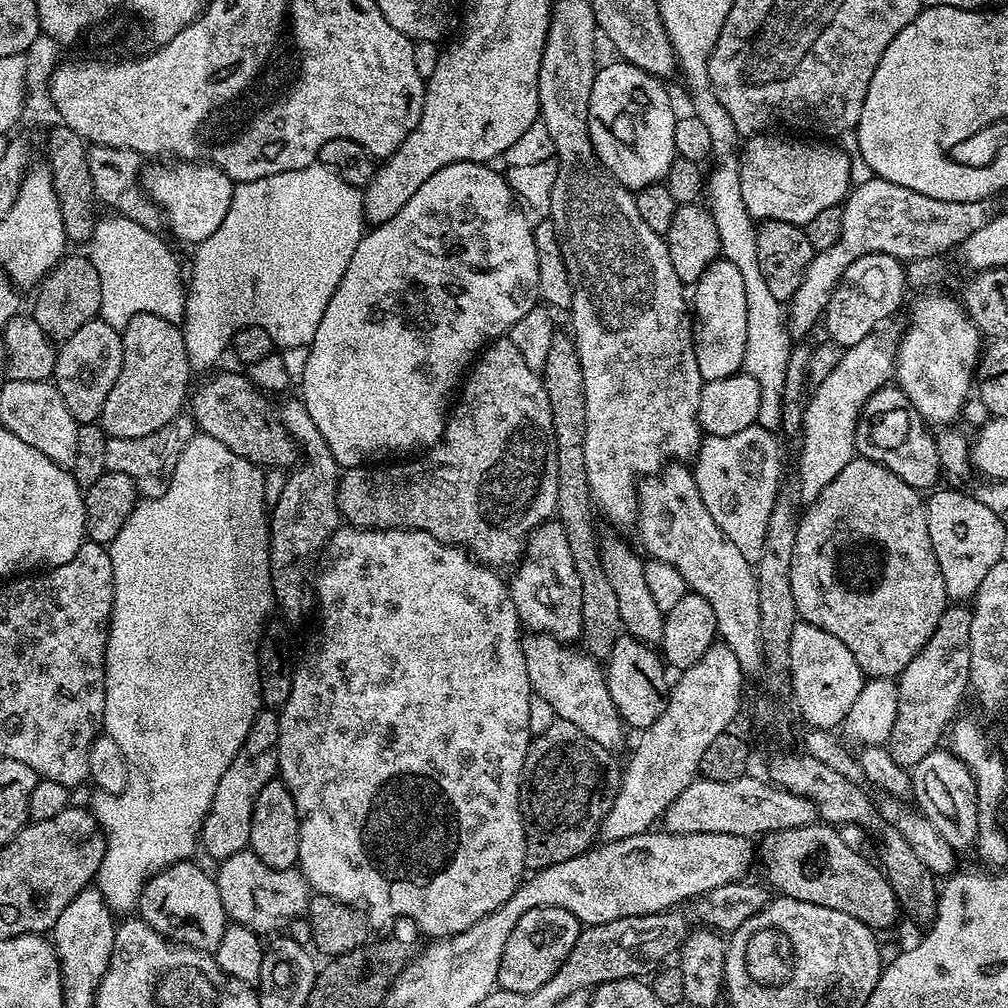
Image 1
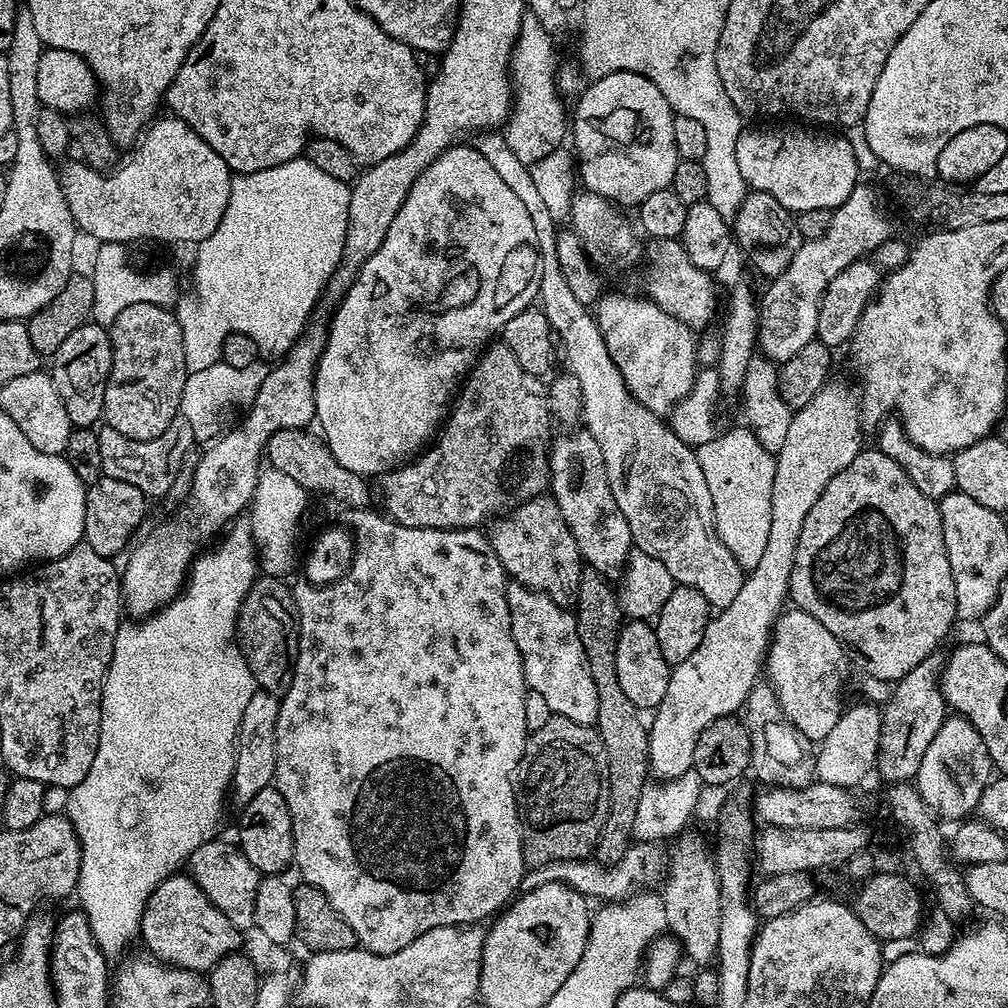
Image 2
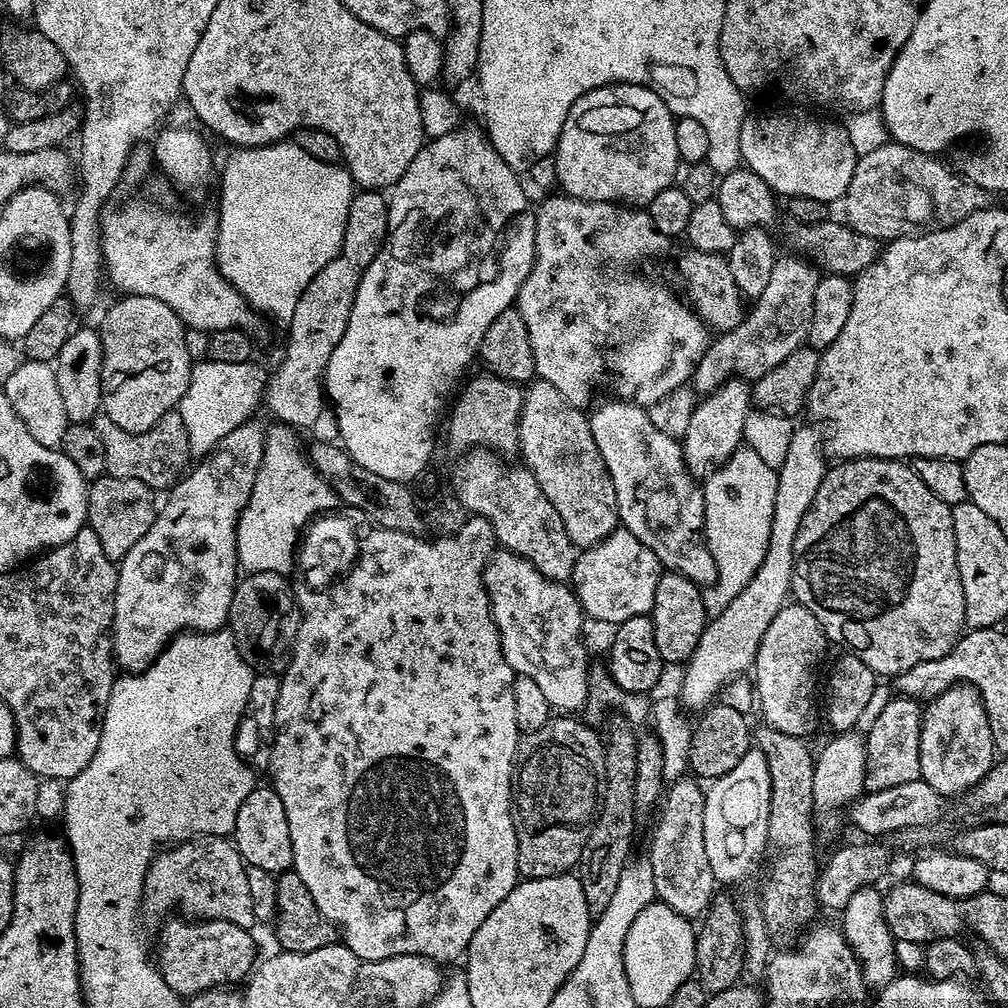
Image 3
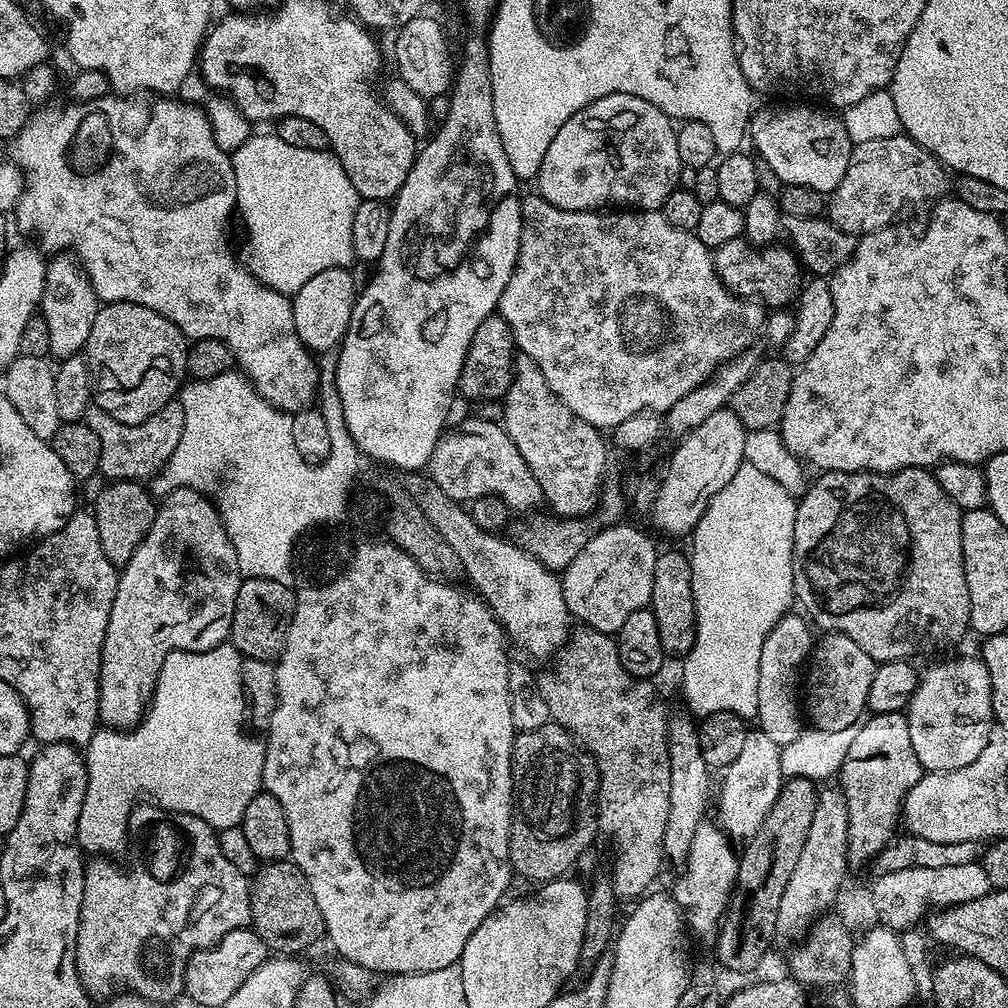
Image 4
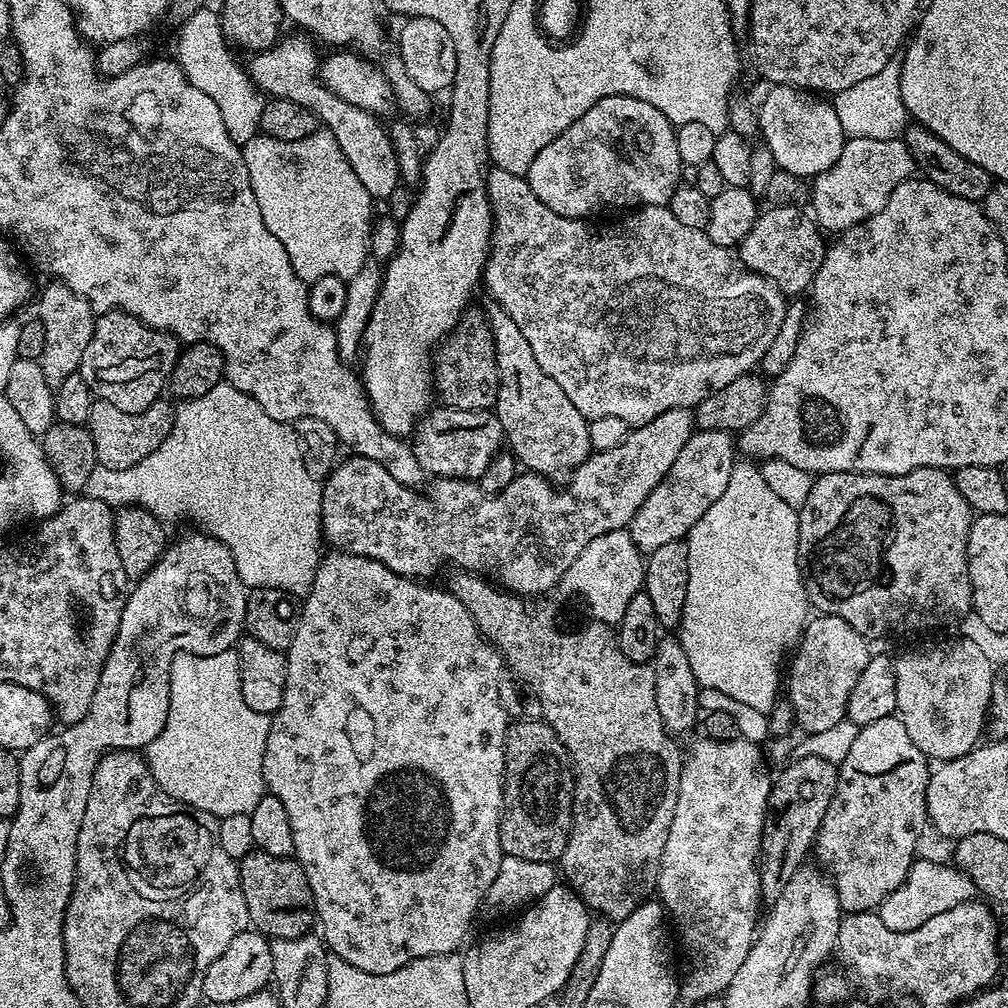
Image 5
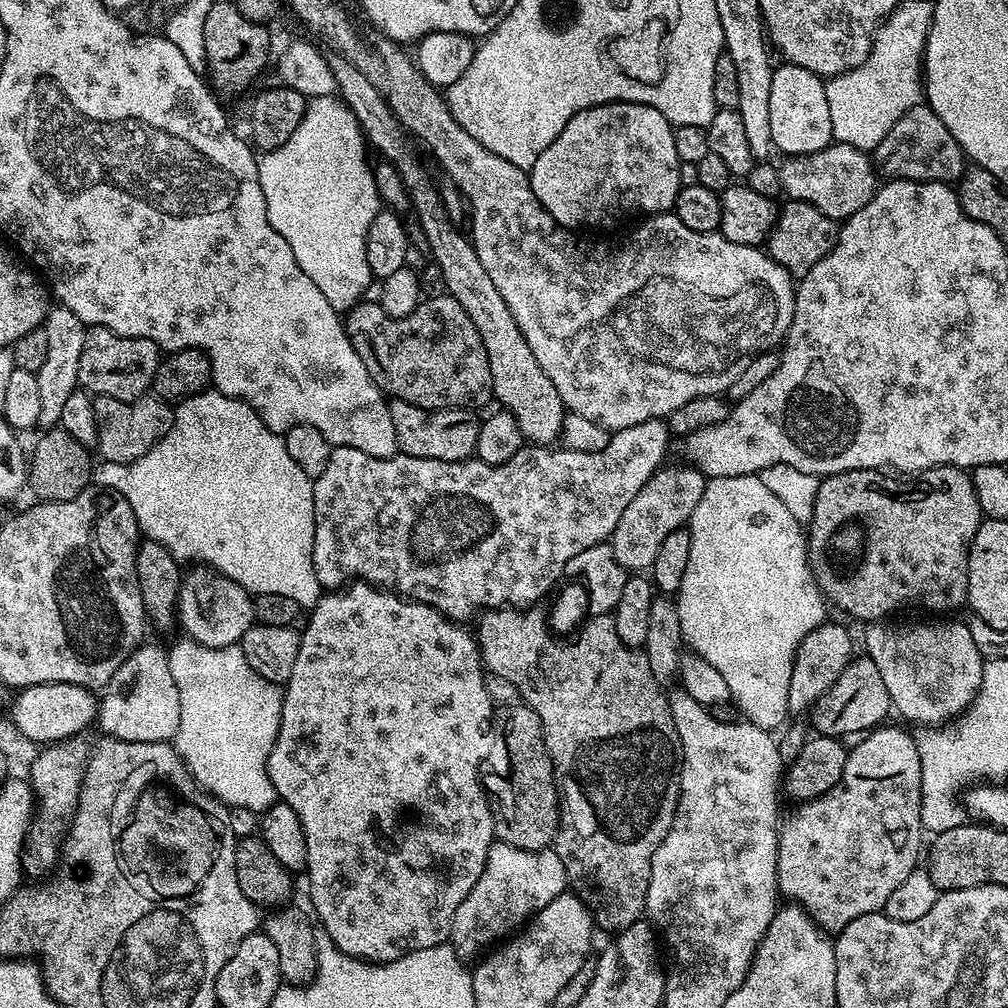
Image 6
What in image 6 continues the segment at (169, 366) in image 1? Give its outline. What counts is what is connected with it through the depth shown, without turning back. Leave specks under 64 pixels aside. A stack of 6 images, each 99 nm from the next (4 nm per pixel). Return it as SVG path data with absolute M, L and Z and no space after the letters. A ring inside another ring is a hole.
M89 327L84 333L82 358L78 358L79 387L96 396L138 400L152 388L162 350L150 338L119 336L109 328Z

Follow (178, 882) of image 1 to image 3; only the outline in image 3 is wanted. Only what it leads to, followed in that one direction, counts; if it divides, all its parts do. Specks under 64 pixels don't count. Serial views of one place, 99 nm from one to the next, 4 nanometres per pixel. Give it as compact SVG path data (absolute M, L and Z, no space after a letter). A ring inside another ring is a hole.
M184 919L168 920L160 928L160 977L181 998L191 998L211 988L236 986L247 981L251 971L258 963L256 940L249 929L225 920Z

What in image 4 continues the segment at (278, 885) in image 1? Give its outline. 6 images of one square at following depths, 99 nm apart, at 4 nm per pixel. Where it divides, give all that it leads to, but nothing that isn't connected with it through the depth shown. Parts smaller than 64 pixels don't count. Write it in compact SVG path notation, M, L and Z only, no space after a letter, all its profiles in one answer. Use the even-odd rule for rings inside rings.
M152 802L137 803L132 809L132 815L128 818L128 831L131 839L140 844L144 844L144 849L140 852L140 864L132 864L128 872L124 868L119 868L112 858L92 858L87 861L84 869L84 893L82 894L82 910L80 911L80 921L76 931L76 969L80 975L80 981L88 995L93 998L108 998L117 990L127 990L129 993L141 996L143 1000L153 1000L158 1006L164 1006L171 1000L181 999L184 996L184 975L188 960L196 952L201 952L204 948L214 946L230 930L238 930L251 925L252 911L250 910L250 887L249 877L240 873L235 866L225 858L222 850L218 846L217 829L205 822L202 818L194 818L185 812L169 812L166 808L161 808Z

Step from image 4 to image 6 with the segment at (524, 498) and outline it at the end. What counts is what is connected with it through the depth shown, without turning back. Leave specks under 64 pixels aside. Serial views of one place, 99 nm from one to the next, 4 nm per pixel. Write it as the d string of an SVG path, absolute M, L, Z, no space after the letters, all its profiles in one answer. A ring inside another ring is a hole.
M393 399L388 405L394 422L397 449L414 458L434 458L442 462L467 460L476 451L481 417L467 408L419 408L405 400Z

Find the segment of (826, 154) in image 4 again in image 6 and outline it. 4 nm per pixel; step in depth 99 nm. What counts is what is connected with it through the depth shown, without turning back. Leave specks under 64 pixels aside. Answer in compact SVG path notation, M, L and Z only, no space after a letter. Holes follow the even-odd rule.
M787 62L773 67L770 82L770 134L772 147L785 157L814 154L833 143L830 102L826 102L825 81L802 66Z

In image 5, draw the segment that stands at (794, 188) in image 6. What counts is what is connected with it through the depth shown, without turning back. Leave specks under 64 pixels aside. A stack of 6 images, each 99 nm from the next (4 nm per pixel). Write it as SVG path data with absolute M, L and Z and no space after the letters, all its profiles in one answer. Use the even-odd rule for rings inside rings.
M848 138L838 162L811 181L810 208L825 233L839 234L878 214L896 187L913 176L912 155L903 139Z

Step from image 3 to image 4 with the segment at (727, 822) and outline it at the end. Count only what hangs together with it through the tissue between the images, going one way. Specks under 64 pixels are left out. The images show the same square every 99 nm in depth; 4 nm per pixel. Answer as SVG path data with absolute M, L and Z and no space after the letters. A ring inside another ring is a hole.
M752 728L746 734L741 753L731 766L723 771L716 820L719 827L724 829L725 835L733 841L742 842L753 837L773 808L784 783L780 752L779 744L771 741L764 731Z

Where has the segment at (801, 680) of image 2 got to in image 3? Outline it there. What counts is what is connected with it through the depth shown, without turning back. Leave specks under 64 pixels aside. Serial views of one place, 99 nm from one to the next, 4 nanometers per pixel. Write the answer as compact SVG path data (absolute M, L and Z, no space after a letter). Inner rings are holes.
M788 602L774 614L774 622L770 622L766 634L762 634L754 665L754 700L758 708L760 704L765 725L801 738L808 738L815 730L816 716L818 720L816 667L824 656L824 644L826 637L822 626L806 606Z

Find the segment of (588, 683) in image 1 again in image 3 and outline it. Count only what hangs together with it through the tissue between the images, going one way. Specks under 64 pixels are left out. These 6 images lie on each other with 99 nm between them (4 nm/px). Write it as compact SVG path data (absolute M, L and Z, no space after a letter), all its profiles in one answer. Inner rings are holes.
M497 550L492 553L492 557L488 559L488 565L484 567L484 585L486 592L490 598L490 606L492 607L492 617L500 631L500 649L506 658L506 662L510 662L512 671L517 676L525 676L531 678L534 683L542 689L542 694L546 697L546 702L550 702L553 710L559 710L564 714L579 713L579 708L583 709L588 703L588 670L590 661L588 661L588 648L584 645L584 640L580 635L584 632L584 624L586 625L586 617L584 611L580 609L580 603L576 600L576 594L572 591L567 583L558 580L547 580L545 576L534 567L526 558L522 558L513 552Z

